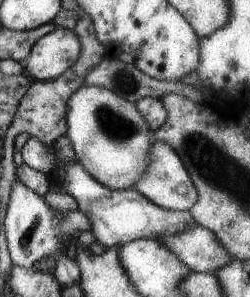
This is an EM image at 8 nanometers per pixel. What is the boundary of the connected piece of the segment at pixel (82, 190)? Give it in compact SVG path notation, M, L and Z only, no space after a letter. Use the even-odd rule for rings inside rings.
M29 137L20 153L25 165L45 174L50 181L58 181L59 187L63 188L63 193L75 199L77 209L91 222L90 232L95 242L101 244L104 249L113 244L127 244L137 238L150 238L157 241L159 238L169 238L175 236L177 232L183 232L183 228L191 228L191 224L195 224L189 211L167 210L155 206L134 188L109 190L101 186L97 180L91 178L91 174L79 164L77 159L75 162L65 162L65 164L57 162L57 156L53 151L37 138Z

